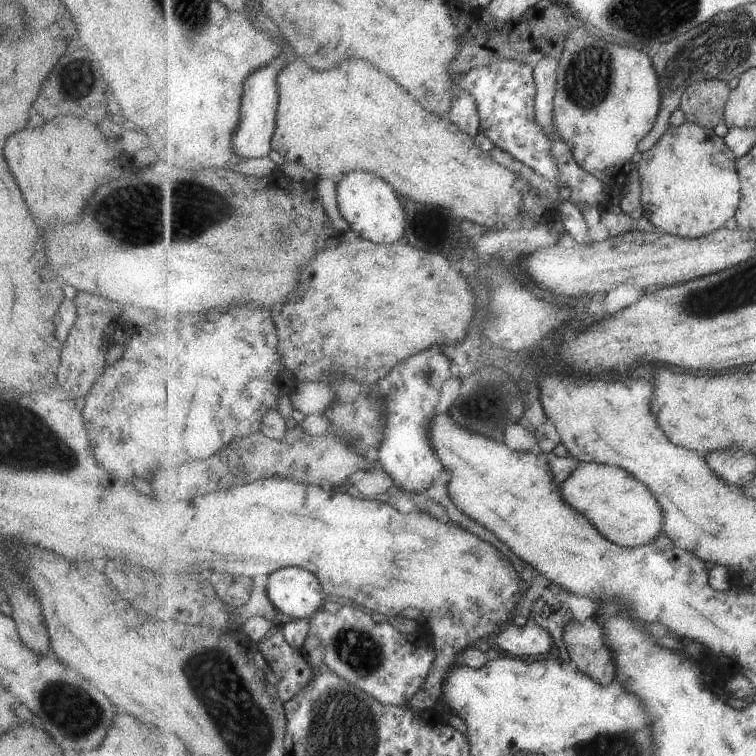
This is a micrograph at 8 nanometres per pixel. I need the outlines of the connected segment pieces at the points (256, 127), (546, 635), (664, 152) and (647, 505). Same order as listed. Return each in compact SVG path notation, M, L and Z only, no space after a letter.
M271 64L265 69L253 74L245 84L246 96L242 105L242 117L239 127L232 139L234 154L243 160L268 157L272 151L272 139L276 130L279 94L277 91L277 76L281 67Z
M539 624L537 626L507 626L497 632L492 640L492 645L515 658L527 656L541 656L547 654L553 646L551 634Z
M688 121L678 127L671 126L654 148L642 154L639 164L644 218L659 232L687 239L700 238L727 226L737 216L743 198L737 158L724 138L719 138L712 129Z
M584 463L560 486L562 498L578 514L586 517L610 542L623 547L639 547L653 542L662 532L664 515L658 499L634 475L622 467Z

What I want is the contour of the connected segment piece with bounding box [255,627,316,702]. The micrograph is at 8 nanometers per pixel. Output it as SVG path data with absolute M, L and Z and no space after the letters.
M275 627L259 643L259 652L255 654L257 667L265 672L266 680L278 689L280 698L284 701L291 701L298 693L305 691L308 685L314 680L315 669L311 667L308 658L301 647L293 647L286 640L286 635L280 627Z

